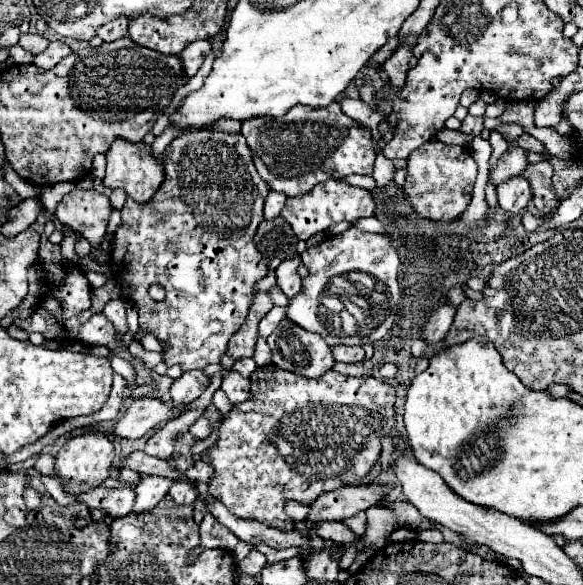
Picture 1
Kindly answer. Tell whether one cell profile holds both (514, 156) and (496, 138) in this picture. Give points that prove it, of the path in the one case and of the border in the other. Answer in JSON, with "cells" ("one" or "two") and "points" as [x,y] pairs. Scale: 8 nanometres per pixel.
{"cells":"two","points":[[490,172],[492,172],[493,169],[497,166],[497,163],[499,163],[501,155],[505,153],[505,151],[509,148],[509,145],[511,143]]}

